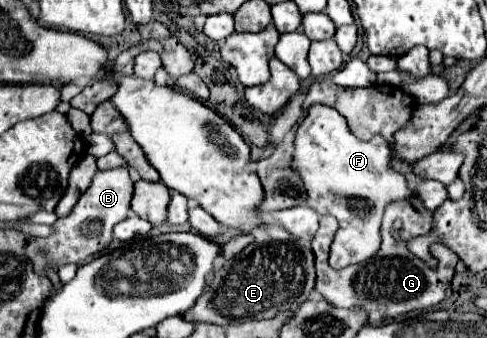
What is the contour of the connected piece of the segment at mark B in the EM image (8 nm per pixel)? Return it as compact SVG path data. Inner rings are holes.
M115 167L107 171L97 171L93 183L77 201L71 215L59 219L53 227L55 233L51 237L33 238L25 246L25 254L33 263L35 271L45 275L45 265L55 263L57 267L65 263L83 263L91 259L95 253L103 251L111 243L115 223L123 221L131 213L131 197L133 197L133 179L129 175L129 167Z

